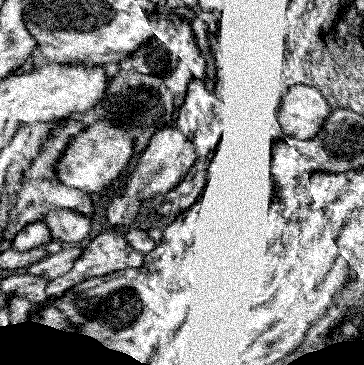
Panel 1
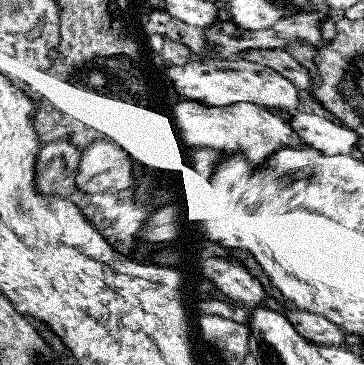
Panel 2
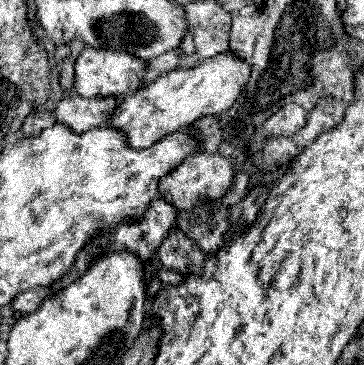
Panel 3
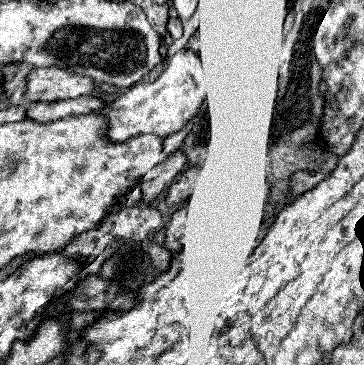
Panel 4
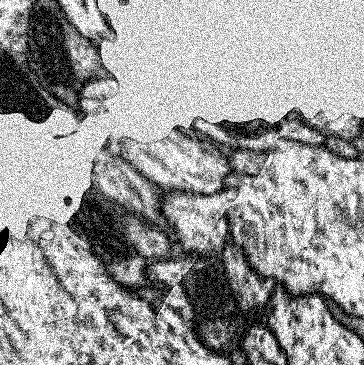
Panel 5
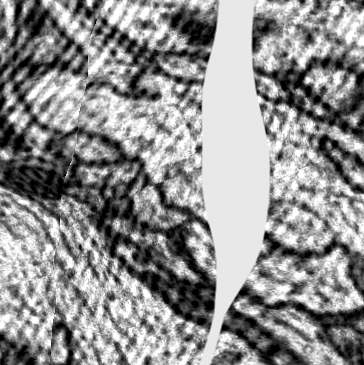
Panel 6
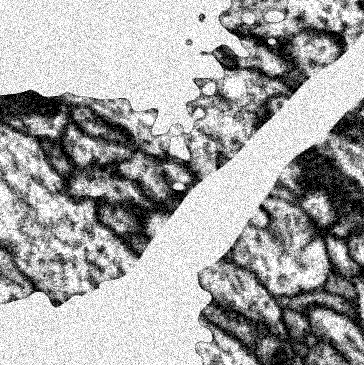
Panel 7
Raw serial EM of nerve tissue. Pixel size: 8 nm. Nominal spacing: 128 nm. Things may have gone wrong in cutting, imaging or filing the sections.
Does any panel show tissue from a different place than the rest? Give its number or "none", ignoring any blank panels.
none

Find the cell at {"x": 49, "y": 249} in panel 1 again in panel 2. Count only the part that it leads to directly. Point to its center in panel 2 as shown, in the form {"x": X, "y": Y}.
{"x": 316, "y": 328}

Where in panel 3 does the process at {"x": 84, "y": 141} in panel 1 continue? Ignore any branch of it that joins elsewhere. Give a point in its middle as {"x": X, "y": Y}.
{"x": 199, "y": 175}

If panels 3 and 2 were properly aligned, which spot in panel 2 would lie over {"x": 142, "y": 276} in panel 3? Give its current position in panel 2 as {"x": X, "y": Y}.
{"x": 230, "y": 302}

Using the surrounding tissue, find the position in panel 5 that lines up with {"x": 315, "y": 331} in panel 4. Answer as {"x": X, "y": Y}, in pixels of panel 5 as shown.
{"x": 11, "y": 350}

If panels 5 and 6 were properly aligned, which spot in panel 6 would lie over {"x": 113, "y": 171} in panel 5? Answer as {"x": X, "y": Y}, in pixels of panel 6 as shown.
{"x": 59, "y": 147}

